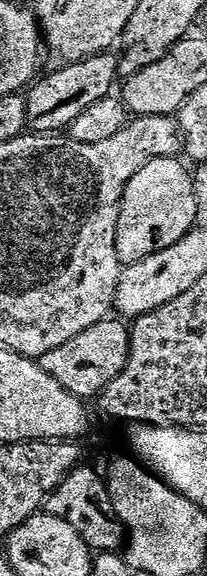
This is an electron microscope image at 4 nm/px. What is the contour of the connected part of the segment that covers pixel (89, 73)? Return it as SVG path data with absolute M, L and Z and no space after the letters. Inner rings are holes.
M111 53L99 55L86 63L64 66L59 69L63 71L55 72L48 79L40 78L25 95L28 128L32 132L39 133L39 119L43 119L43 133L53 133L62 127L63 130L70 128L71 123L77 121L81 113L85 113L85 109L93 109L93 105L108 98L112 94L111 86L115 83L115 74L121 71L120 60L114 59L113 56Z

